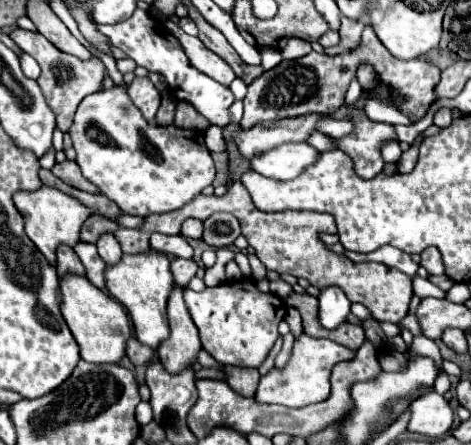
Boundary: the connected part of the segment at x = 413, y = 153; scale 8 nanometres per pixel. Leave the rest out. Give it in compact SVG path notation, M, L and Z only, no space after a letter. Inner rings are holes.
M420 133L413 144L410 146L409 150L402 153L401 158L397 164L398 172L410 173L410 171L412 171L418 160L419 147L422 140L423 134Z

